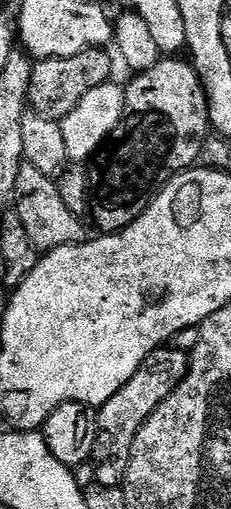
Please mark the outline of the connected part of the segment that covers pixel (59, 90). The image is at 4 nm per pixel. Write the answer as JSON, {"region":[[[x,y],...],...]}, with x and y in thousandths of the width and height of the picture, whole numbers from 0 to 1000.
{"region":[[[385,94],[346,106],[312,106],[312,114],[160,120],[121,161],[126,210],[190,232],[264,240],[281,228],[312,224],[312,216],[329,216],[346,193],[364,193],[381,177],[416,177],[416,169],[481,155],[476,139],[494,126],[468,104],[437,94]]]}

